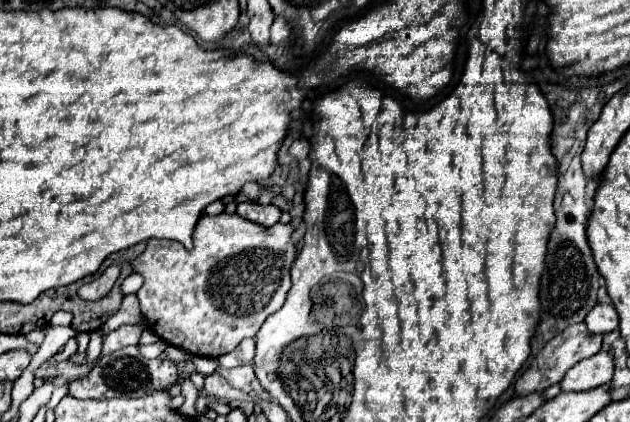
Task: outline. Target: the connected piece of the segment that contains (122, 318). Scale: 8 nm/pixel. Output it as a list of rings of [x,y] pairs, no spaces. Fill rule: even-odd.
[[[129,294],[129,296],[123,298],[121,308],[103,324],[103,332],[109,334],[115,328],[119,328],[121,324],[139,324],[141,328],[145,328],[145,318],[139,310],[139,300],[137,300],[135,294]]]

